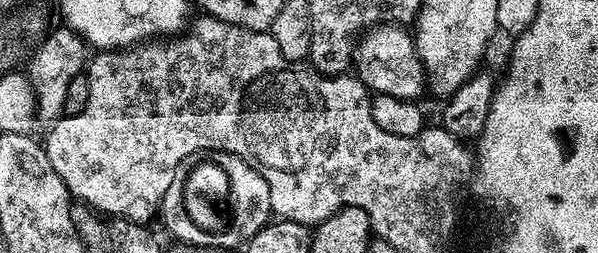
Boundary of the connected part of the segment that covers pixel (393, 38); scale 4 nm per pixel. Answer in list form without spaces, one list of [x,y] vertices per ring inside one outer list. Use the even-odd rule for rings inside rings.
[[[381,24],[373,26],[359,39],[354,50],[354,74],[369,91],[398,96],[399,98],[419,99],[420,93],[425,93],[426,79],[424,66],[416,51],[416,39],[408,34],[403,25]]]

